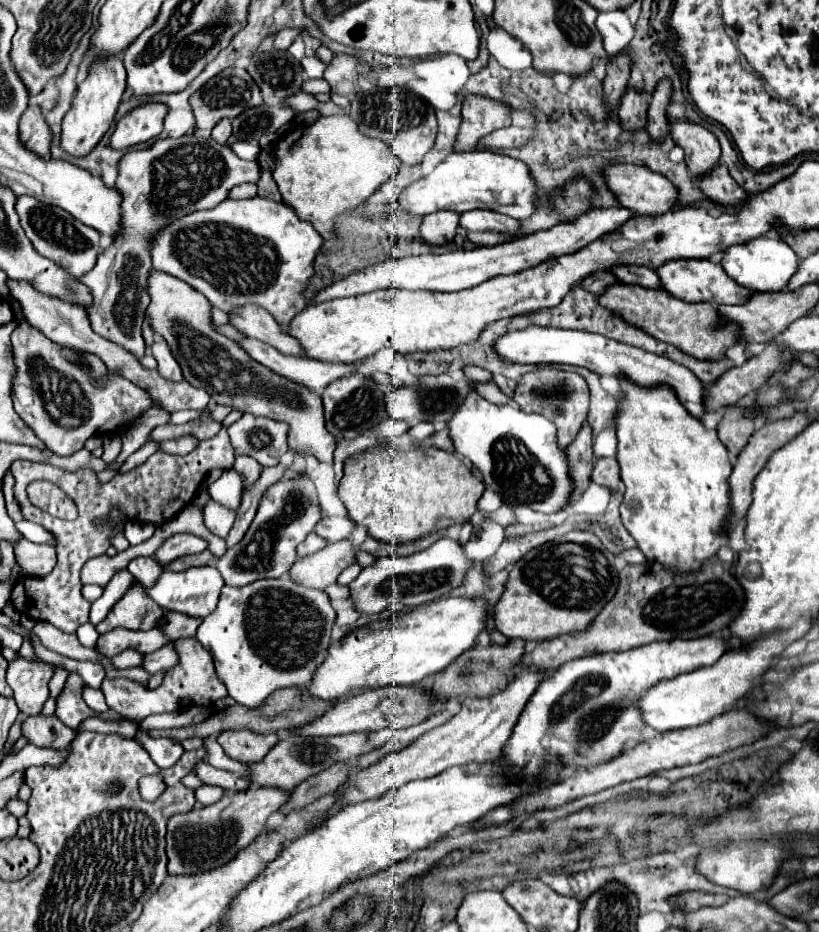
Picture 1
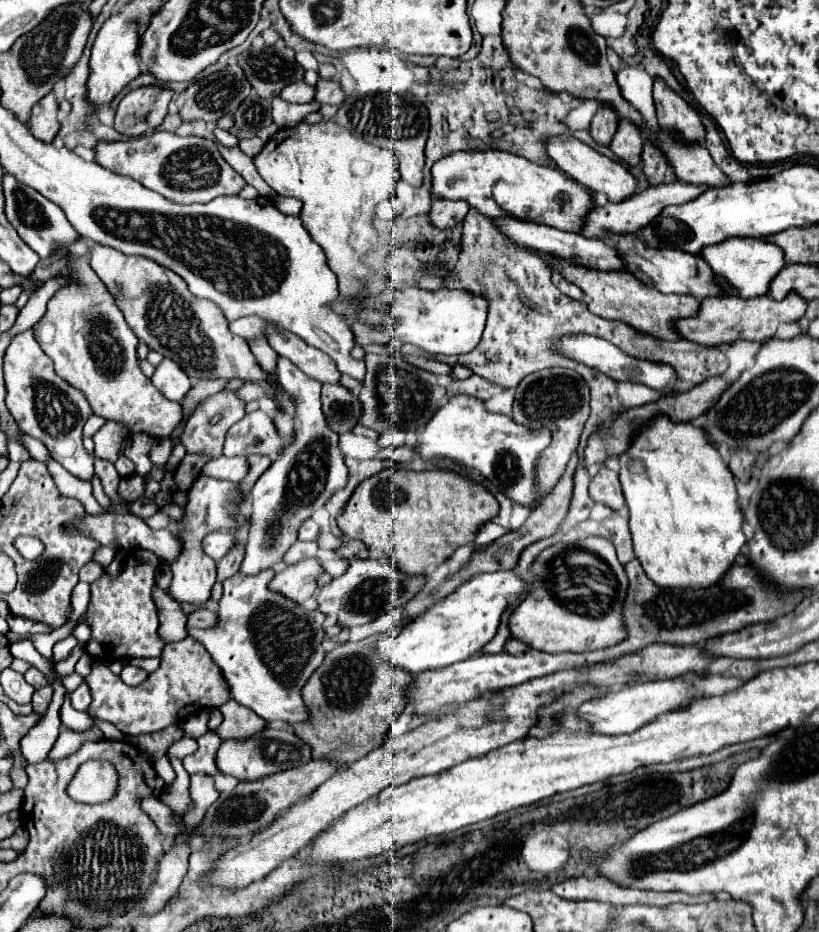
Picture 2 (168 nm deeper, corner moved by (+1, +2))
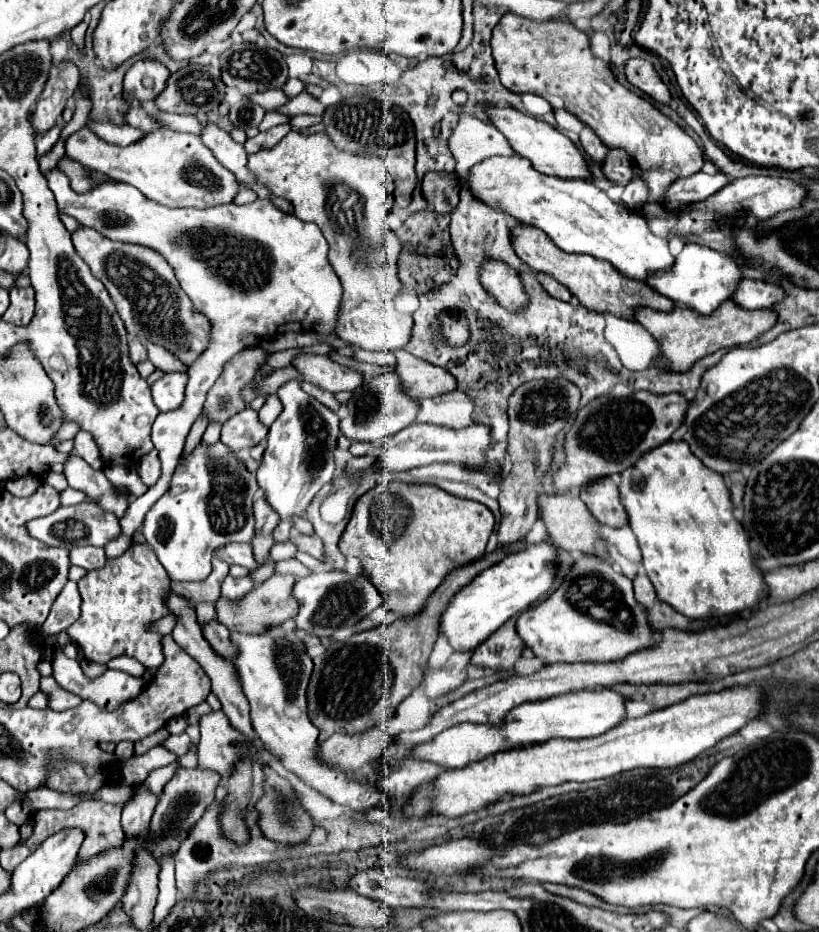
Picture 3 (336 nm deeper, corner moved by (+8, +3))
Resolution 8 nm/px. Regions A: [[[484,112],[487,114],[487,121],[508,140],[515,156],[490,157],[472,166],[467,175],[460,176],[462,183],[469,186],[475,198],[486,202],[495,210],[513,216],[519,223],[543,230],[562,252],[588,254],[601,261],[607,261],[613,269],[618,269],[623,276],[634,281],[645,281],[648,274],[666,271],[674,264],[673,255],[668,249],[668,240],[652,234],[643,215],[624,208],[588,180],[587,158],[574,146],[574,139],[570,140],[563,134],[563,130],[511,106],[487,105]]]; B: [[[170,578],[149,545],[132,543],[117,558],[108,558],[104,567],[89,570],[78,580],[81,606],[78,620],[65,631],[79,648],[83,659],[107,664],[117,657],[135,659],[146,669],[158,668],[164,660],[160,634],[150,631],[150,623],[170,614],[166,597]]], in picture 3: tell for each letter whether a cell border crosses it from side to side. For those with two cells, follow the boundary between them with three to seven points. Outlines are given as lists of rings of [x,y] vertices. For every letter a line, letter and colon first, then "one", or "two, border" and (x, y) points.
A: two, border (515, 155), (521, 155), (542, 173), (587, 179)
B: one

